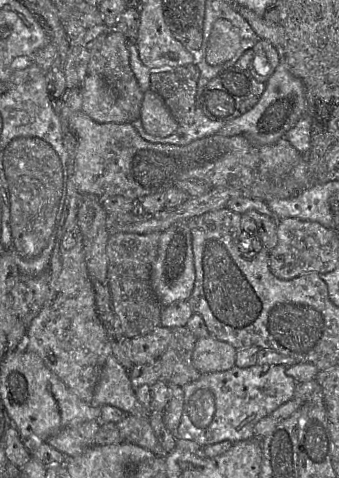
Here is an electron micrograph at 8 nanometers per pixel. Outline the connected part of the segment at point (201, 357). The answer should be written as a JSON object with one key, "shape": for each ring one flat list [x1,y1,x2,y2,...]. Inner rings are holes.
{"shape":[[209,335,197,338,192,362,201,374,220,372,234,367,236,354,232,345]]}

